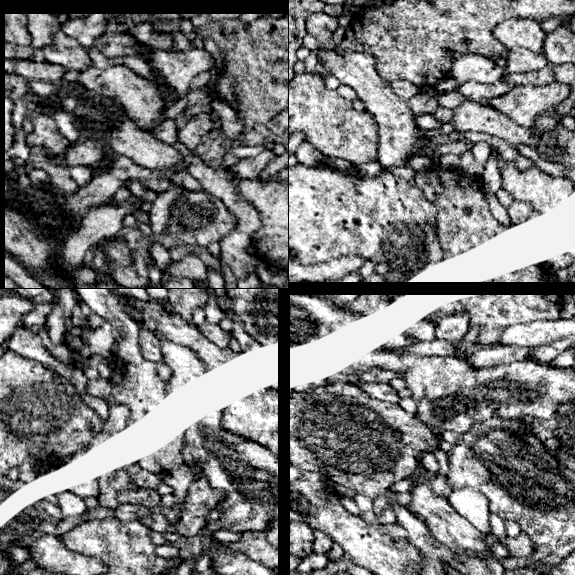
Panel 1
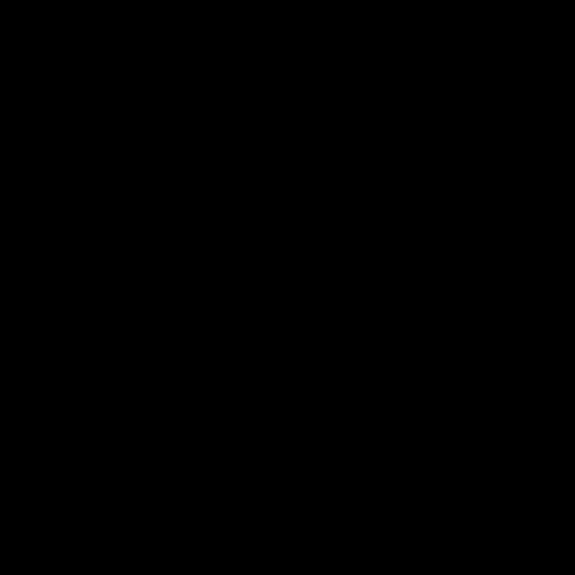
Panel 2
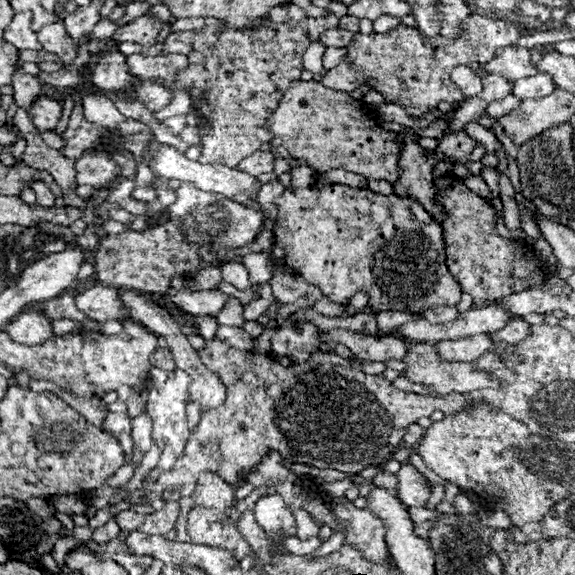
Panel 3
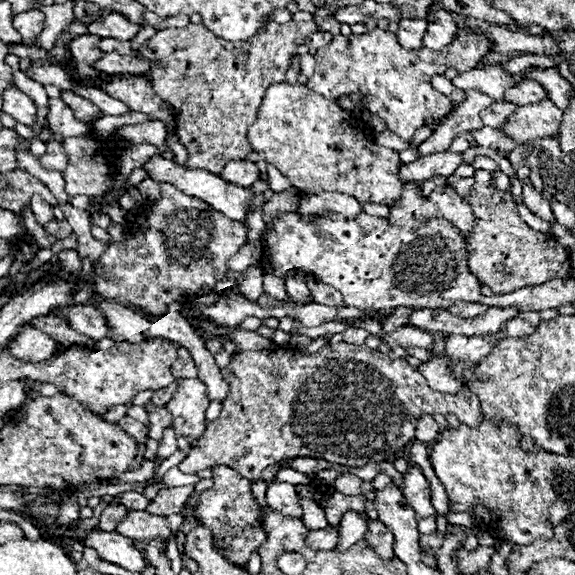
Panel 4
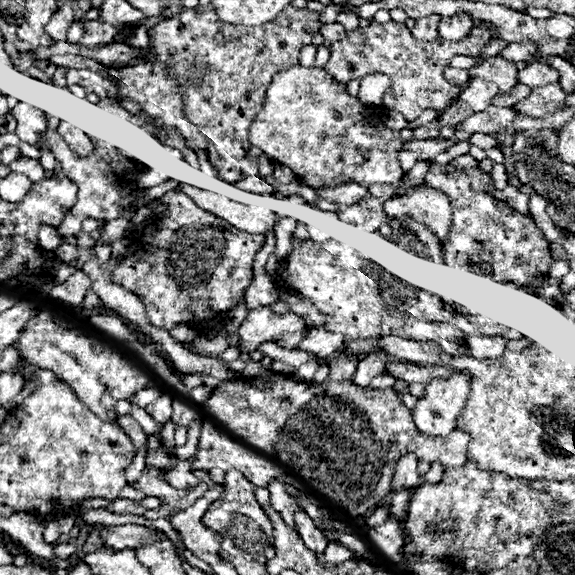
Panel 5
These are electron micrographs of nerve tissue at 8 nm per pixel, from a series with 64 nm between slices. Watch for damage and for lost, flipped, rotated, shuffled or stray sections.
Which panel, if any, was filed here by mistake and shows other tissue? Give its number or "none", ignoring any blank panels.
none

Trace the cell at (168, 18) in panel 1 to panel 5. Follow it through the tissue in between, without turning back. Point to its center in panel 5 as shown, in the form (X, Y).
(115, 11)

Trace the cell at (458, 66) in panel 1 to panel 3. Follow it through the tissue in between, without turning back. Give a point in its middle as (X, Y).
(469, 82)

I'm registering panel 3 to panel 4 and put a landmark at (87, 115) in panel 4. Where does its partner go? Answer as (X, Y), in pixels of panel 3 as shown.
(105, 115)

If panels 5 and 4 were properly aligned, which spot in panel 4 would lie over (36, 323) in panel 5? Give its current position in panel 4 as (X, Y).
(6, 350)

